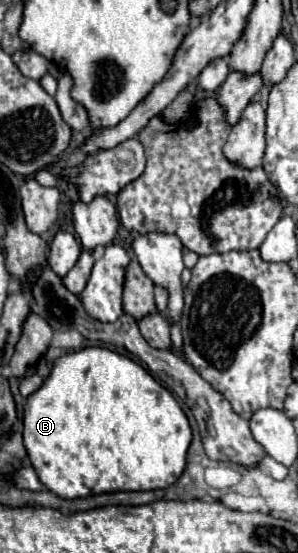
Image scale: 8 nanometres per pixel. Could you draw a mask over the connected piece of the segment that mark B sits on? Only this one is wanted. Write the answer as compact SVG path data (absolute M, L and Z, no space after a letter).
M85 347L55 359L49 377L27 397L23 441L39 481L63 499L77 499L93 493L151 491L173 485L185 469L191 427L173 395L139 363L103 347Z

